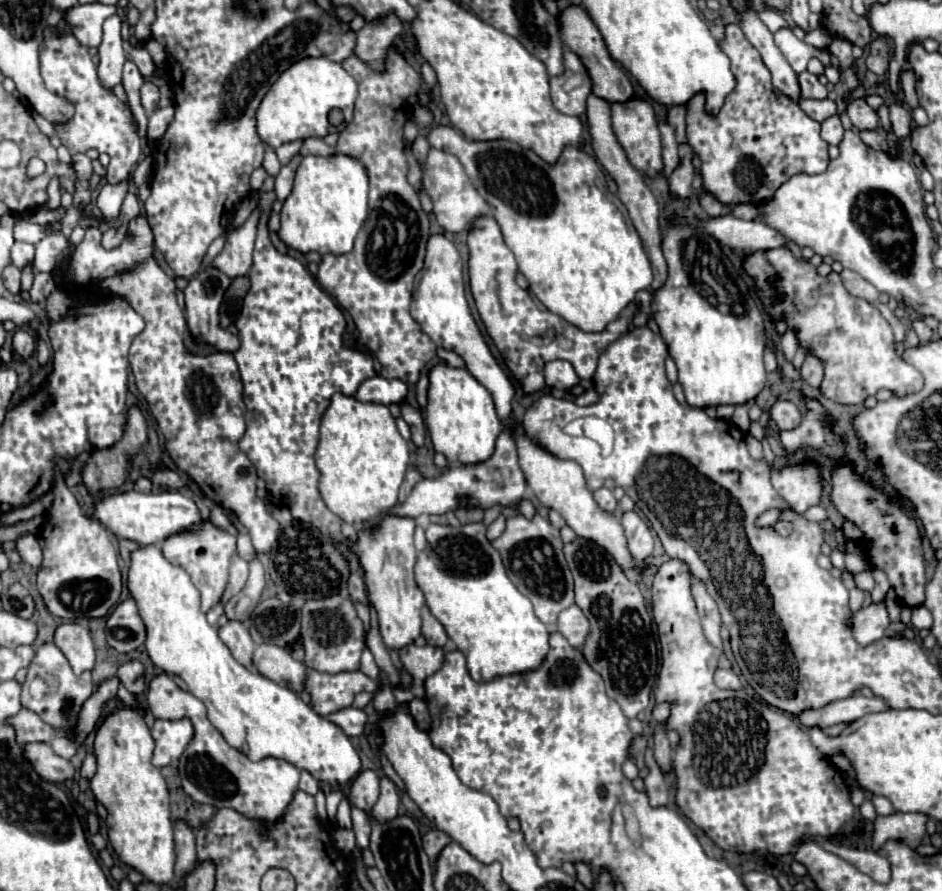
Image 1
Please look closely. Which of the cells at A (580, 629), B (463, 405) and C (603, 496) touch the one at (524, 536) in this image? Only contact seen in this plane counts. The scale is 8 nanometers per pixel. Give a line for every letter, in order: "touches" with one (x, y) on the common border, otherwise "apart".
A: touches (559, 612)
B: apart
C: apart

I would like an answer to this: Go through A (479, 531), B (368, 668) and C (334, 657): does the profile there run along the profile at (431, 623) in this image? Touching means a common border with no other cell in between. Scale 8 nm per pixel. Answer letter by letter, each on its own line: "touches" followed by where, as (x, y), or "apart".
A: touches (439, 621)
B: apart
C: apart

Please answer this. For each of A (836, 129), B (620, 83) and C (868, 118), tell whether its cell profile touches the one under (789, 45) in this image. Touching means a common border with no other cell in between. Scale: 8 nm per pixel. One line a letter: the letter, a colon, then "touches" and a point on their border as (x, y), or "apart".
A: apart
B: apart
C: apart

